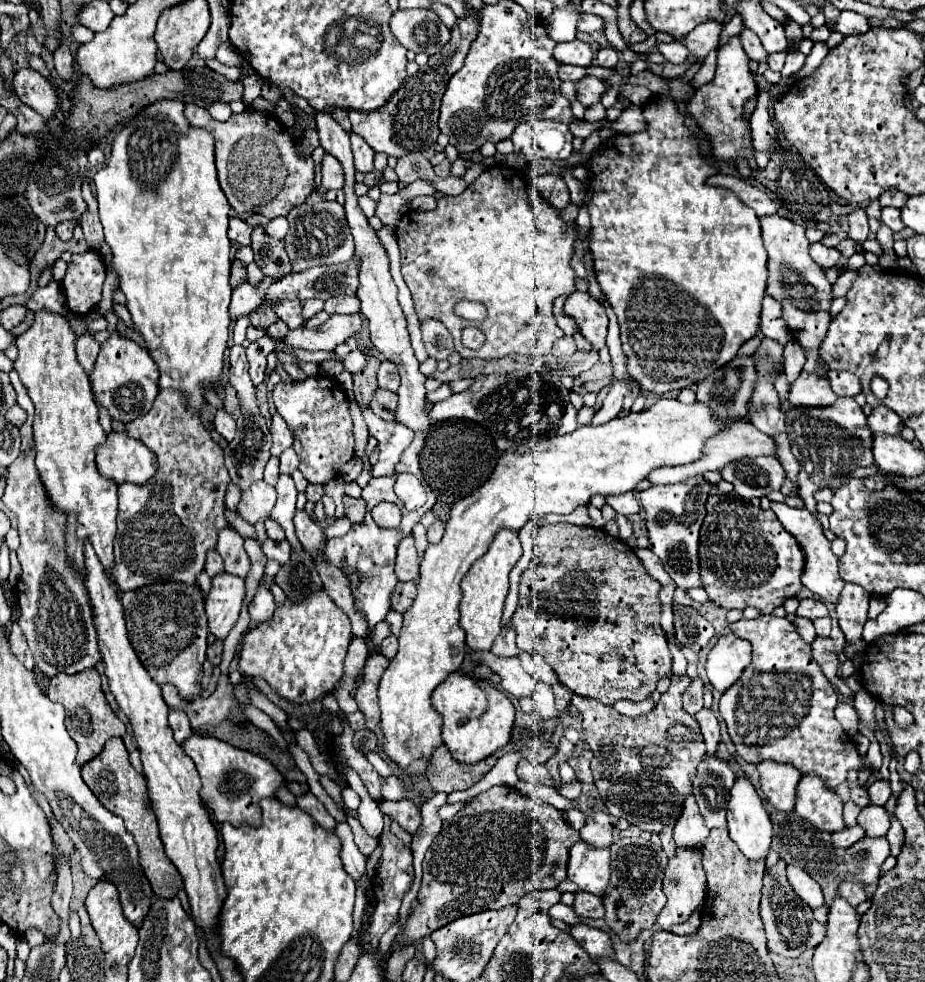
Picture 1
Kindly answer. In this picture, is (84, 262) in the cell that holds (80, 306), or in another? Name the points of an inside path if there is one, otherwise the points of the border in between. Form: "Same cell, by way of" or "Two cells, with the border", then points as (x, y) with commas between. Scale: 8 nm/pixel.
Same cell, by way of (84, 280)

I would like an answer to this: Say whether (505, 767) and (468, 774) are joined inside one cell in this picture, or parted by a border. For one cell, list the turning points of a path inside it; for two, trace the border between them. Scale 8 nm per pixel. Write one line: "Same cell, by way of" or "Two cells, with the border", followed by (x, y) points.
Two cells, with the border (448, 794), (472, 787), (493, 768), (497, 759), (500, 759), (509, 751)

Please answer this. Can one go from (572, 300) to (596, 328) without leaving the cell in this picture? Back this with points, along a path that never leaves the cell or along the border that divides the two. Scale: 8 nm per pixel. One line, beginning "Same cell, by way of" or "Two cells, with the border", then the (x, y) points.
Same cell, by way of (596, 324)

